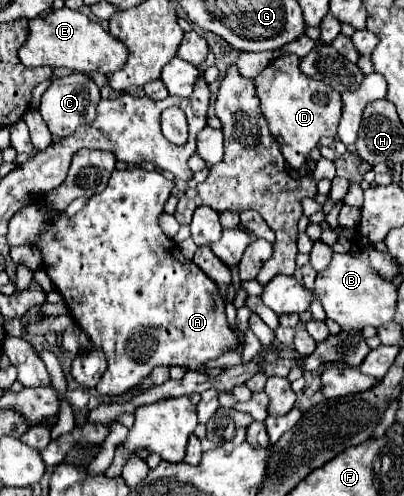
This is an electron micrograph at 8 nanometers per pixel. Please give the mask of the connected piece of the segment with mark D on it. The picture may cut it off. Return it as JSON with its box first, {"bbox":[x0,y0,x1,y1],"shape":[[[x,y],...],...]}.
{"bbox":[256,55,342,169],"shape":[[[284,55],[266,67],[256,77],[256,91],[270,131],[278,137],[290,167],[300,169],[306,163],[308,153],[318,145],[322,137],[336,137],[338,119],[342,115],[340,93],[322,81],[302,75],[298,55]]]}

